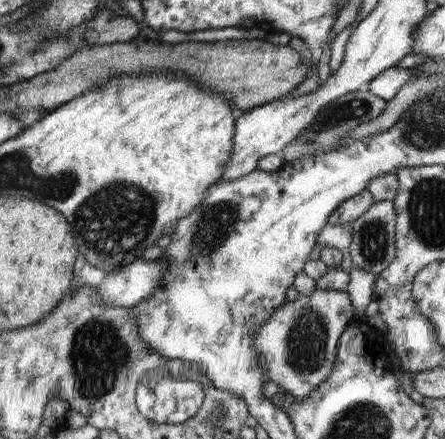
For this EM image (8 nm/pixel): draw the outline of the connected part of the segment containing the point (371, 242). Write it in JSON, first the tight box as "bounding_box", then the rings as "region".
{"bounding_box":[349,200,397,275],"region":[[[391,200],[374,201],[357,221],[353,221],[351,245],[349,245],[349,257],[355,268],[371,271],[377,275],[383,269],[392,264],[395,259],[395,223],[397,214],[394,203]]]}

